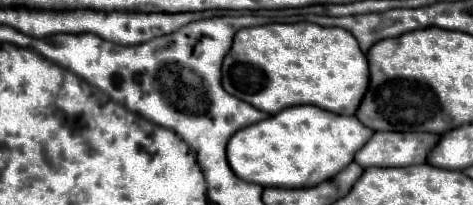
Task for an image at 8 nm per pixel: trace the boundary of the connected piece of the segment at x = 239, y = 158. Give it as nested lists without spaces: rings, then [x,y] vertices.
[[[311,104],[293,106],[237,130],[227,144],[227,162],[237,178],[259,186],[315,186],[347,166],[371,134],[355,116],[337,116]]]

